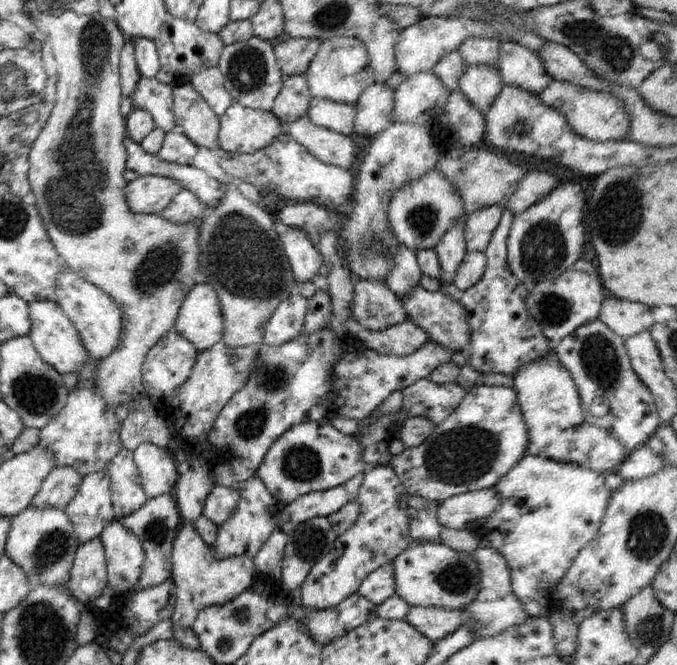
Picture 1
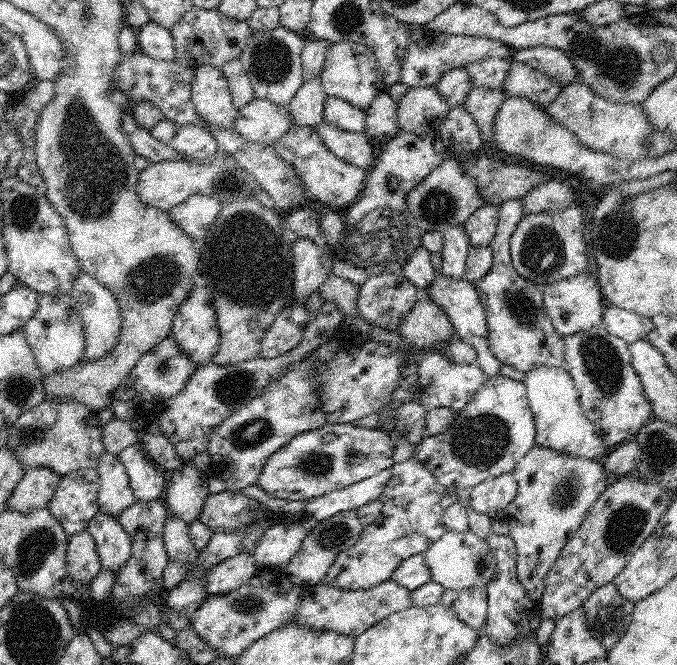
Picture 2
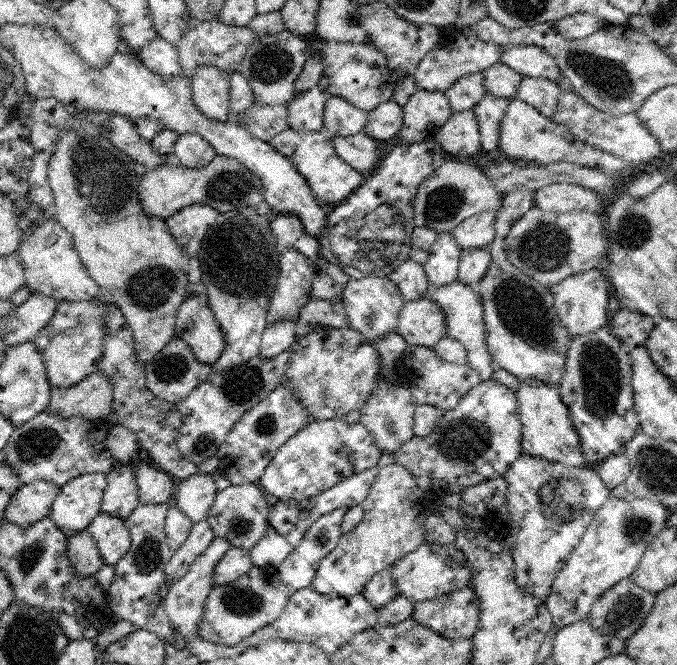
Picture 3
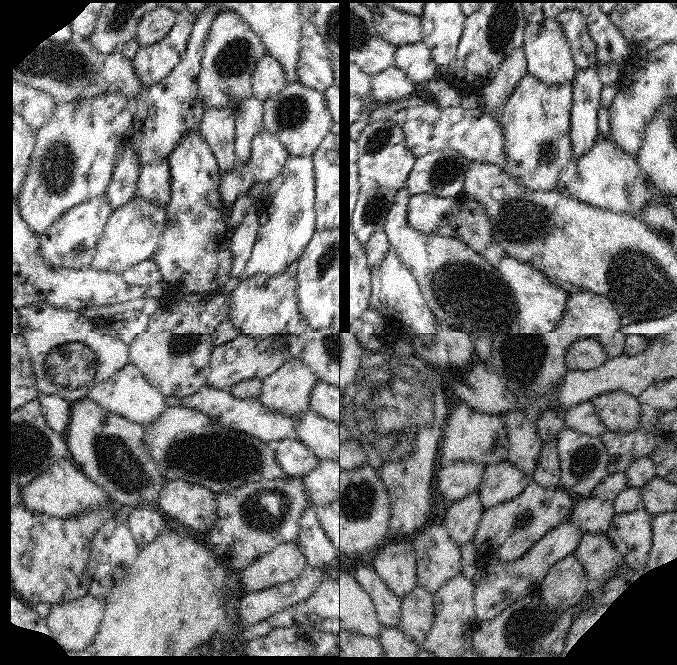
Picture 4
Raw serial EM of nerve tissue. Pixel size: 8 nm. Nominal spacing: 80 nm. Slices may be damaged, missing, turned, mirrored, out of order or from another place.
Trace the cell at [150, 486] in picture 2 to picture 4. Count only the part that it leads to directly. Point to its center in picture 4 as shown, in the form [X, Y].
[390, 85]

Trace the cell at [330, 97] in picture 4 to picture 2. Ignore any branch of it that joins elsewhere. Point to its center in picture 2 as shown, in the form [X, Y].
[185, 495]

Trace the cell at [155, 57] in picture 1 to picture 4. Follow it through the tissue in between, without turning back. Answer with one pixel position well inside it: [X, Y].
[665, 394]

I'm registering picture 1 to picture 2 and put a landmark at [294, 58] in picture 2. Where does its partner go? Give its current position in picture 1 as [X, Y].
[269, 68]

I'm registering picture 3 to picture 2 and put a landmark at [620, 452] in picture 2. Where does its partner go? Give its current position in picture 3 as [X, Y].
[613, 462]

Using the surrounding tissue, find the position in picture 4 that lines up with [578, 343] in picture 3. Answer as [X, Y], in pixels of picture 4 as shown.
[167, 476]

